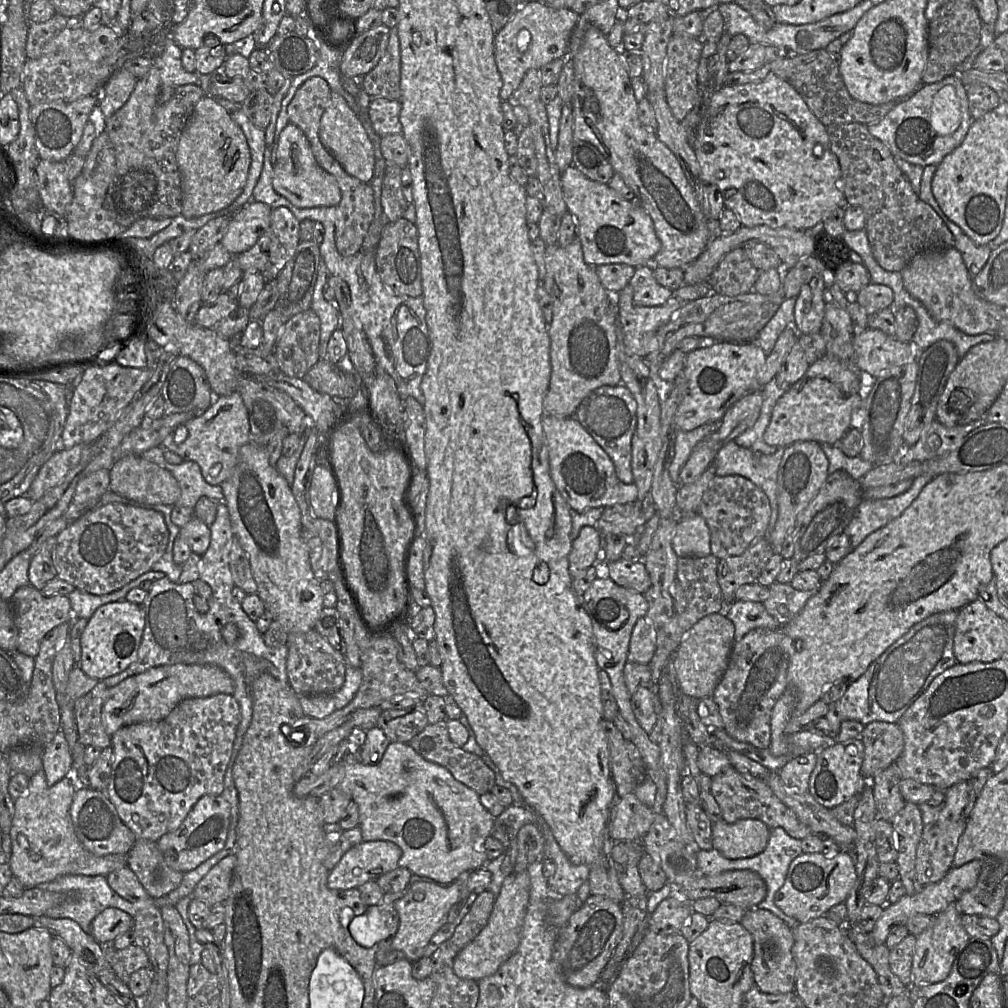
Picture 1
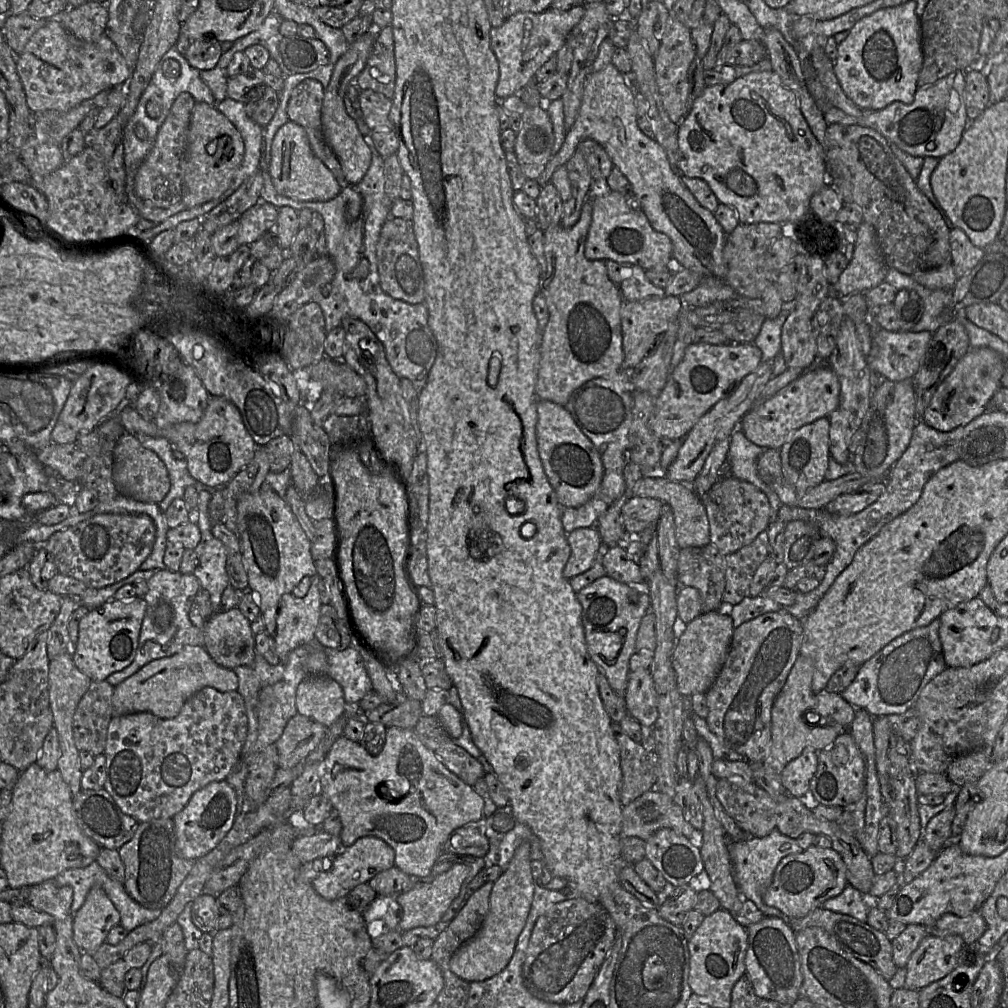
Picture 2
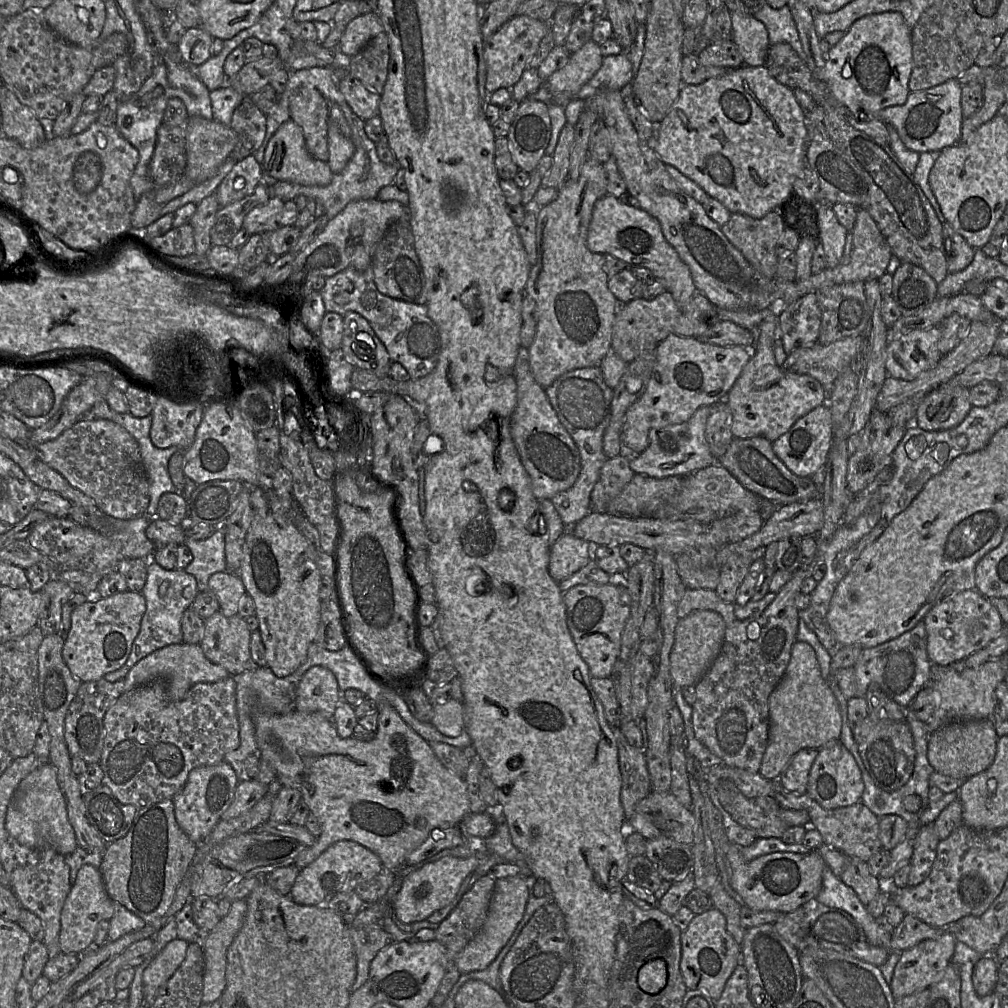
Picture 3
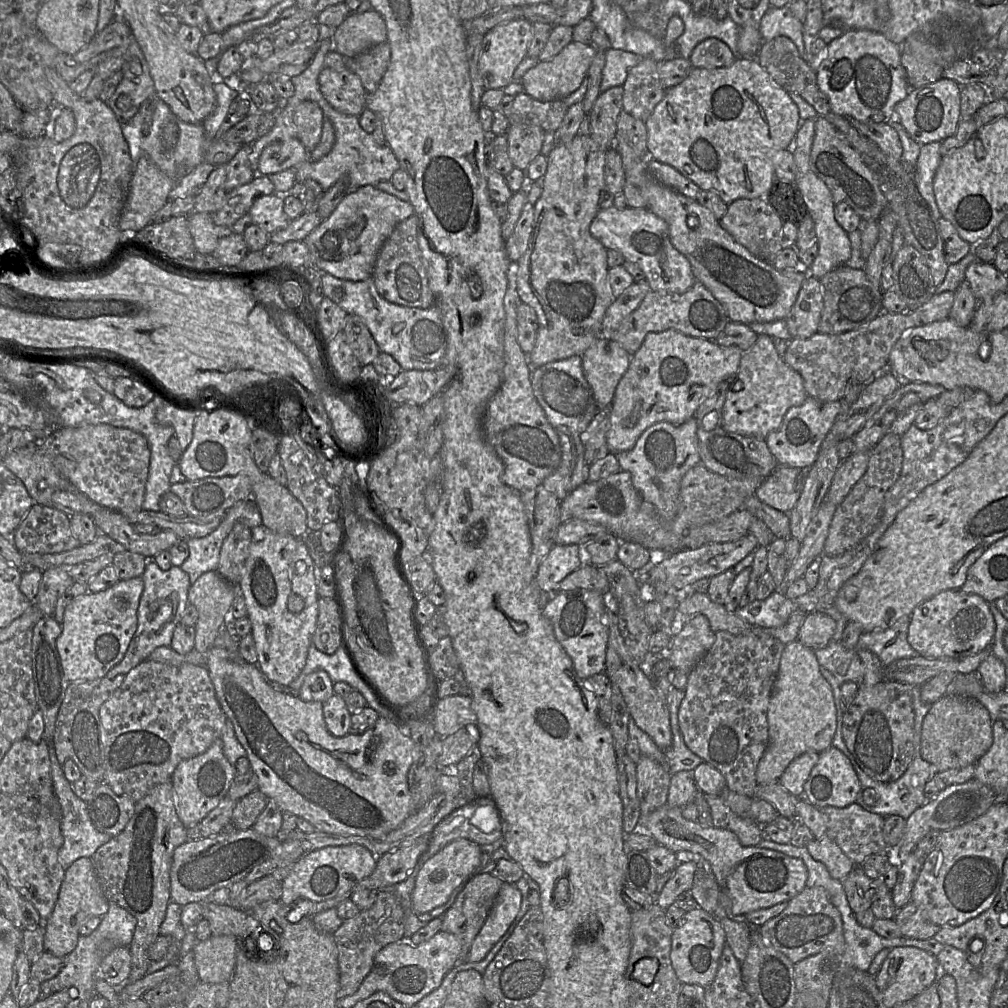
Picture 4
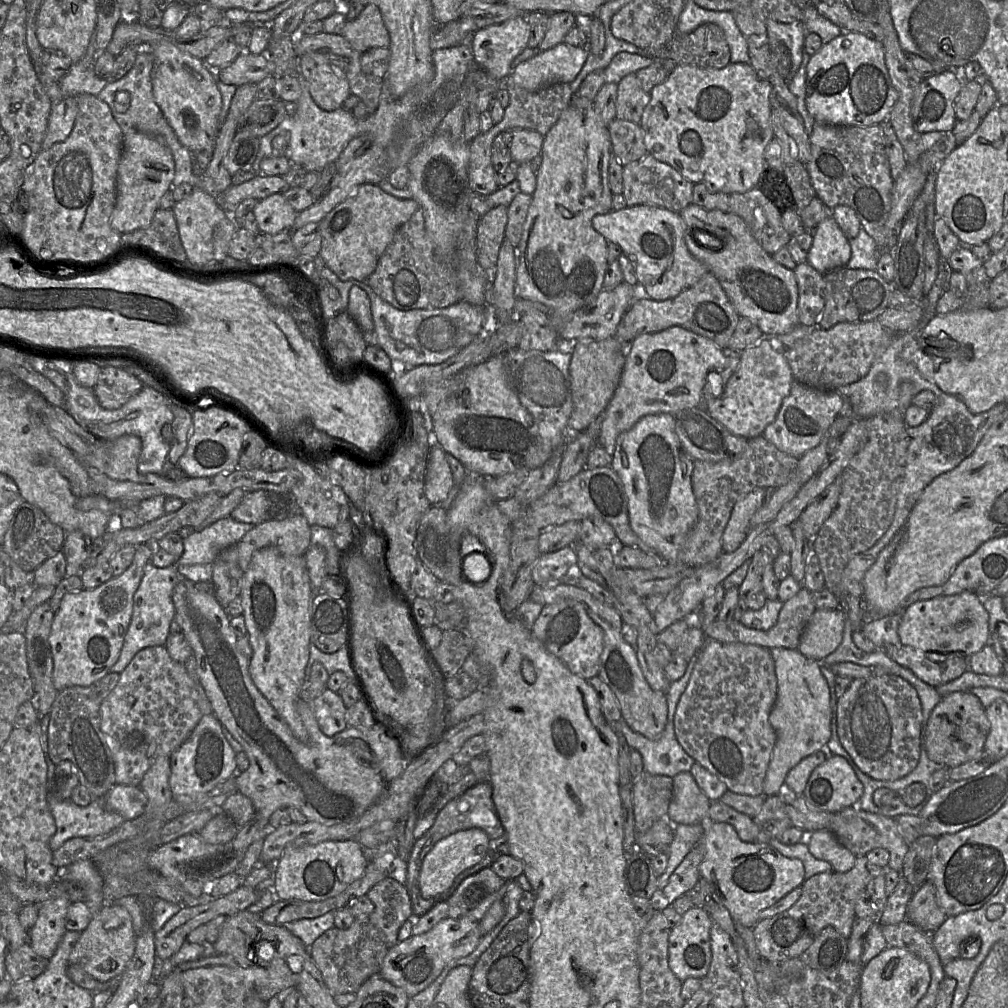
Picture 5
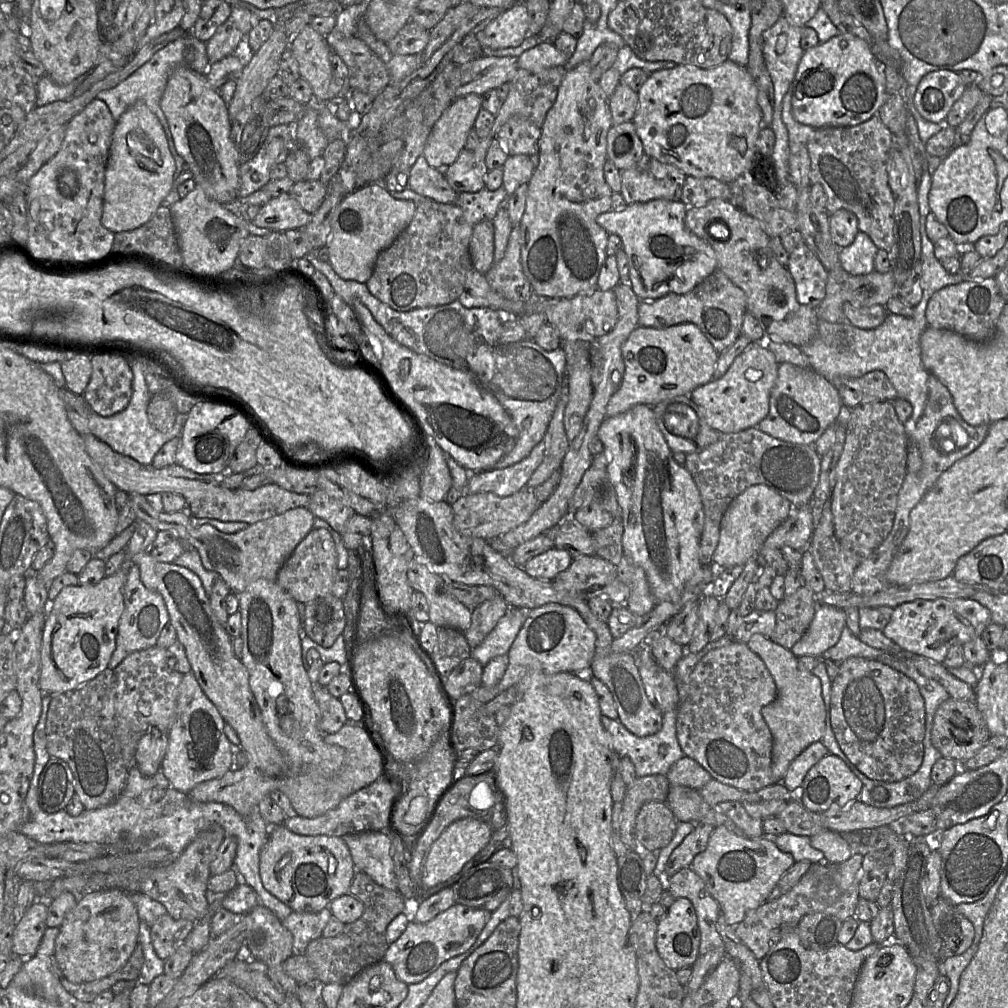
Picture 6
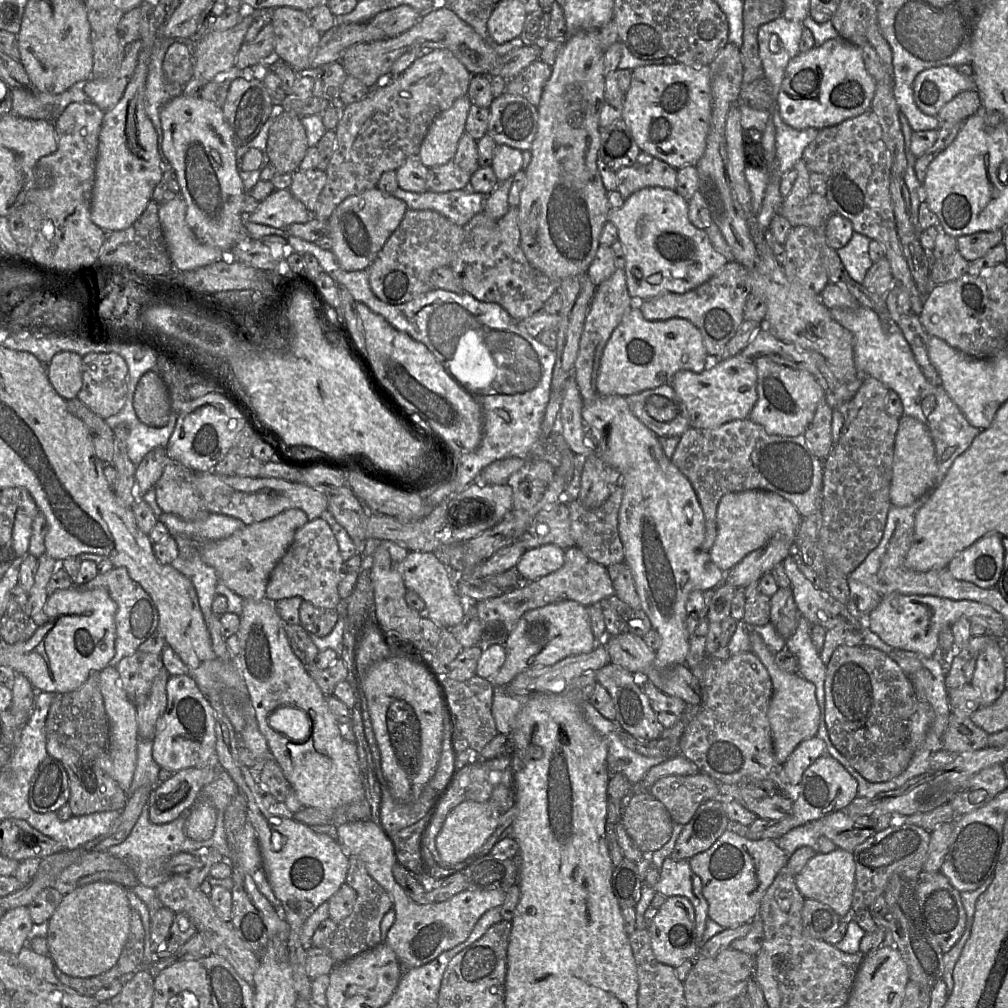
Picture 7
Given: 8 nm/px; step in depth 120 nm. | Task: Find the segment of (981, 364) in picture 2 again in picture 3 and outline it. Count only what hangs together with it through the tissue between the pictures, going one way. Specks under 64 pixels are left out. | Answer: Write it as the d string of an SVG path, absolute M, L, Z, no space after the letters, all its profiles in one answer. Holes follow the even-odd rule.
M937 387L919 403L913 425L926 430L946 430L958 426L970 411L970 388Z

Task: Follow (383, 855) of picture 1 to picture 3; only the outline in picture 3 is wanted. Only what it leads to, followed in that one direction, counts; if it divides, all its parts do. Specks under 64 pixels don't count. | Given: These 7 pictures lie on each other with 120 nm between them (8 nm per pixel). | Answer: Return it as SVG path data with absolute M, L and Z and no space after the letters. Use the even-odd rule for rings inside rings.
M341 840L300 870L289 896L300 905L337 906L358 885L377 876L383 869L381 859L374 852L357 842Z

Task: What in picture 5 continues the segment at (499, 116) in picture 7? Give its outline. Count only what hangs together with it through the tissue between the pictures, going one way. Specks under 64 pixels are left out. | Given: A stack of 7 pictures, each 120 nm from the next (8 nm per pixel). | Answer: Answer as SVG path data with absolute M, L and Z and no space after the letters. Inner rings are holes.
M515 128L501 134L516 164L530 163L536 156L541 155L544 136L538 132Z

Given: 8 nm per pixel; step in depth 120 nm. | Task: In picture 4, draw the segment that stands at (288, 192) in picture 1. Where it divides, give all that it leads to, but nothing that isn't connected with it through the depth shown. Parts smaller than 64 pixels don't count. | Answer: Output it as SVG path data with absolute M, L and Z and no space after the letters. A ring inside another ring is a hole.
M298 138L275 141L264 148L258 163L258 172L271 175L310 159L310 152Z

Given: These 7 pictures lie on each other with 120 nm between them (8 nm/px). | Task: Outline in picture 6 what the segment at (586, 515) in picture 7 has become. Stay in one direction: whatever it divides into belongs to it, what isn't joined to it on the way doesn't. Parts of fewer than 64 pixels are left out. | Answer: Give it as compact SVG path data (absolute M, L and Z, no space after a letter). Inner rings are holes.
M614 518L610 526L590 532L595 554L617 566L624 555L622 545L624 533L622 518Z

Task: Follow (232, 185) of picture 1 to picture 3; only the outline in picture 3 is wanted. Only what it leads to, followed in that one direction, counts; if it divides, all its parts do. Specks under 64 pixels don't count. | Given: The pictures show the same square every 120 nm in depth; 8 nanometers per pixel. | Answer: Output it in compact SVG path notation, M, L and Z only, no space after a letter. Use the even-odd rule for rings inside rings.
M194 116L186 130L186 167L184 175L198 185L213 177L237 145L238 136L232 128L214 119Z

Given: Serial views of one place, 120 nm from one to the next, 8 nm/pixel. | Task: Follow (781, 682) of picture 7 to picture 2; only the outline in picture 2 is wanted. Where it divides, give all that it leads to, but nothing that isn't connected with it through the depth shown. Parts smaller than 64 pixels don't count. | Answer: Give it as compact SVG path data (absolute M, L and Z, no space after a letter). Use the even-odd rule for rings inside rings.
M799 655L787 677L787 680L774 700L771 708L771 738L768 750L762 759L767 771L780 775L783 768L804 750L820 751L830 745L842 731L833 725L808 726L803 715L816 705L816 695L812 691L814 667L812 662Z

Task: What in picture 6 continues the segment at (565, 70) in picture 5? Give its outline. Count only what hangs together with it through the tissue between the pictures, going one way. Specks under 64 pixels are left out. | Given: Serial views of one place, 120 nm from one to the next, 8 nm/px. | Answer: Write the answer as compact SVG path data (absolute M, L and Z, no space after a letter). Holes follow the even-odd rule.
M540 42L522 53L517 58L517 65L518 69L537 73L551 67L565 67L569 59L570 57L559 51L553 42Z

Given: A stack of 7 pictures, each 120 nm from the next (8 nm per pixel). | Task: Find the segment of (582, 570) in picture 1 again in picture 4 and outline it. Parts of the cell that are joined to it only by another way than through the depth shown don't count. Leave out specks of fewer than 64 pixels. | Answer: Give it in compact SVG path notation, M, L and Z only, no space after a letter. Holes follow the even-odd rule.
M555 545L543 562L535 576L538 588L553 596L559 584L584 563L590 563L586 545Z

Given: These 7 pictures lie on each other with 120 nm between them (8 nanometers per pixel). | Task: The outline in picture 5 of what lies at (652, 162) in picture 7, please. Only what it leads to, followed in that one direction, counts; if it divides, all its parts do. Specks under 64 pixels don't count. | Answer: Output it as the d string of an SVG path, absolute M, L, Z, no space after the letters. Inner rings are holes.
M650 154L623 166L622 195L628 207L648 205L680 212L692 203L694 183L682 176L667 163L656 160Z

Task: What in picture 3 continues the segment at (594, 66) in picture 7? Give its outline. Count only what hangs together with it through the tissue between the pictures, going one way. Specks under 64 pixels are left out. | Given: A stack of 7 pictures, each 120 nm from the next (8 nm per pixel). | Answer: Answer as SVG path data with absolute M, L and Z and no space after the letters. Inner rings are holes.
M588 158L582 165L580 175L577 180L567 180L565 184L558 190L555 200L539 209L537 213L536 226L536 243L537 243L537 259L531 267L529 277L525 286L525 296L534 299L537 305L537 332L534 342L528 349L528 360L531 372L544 389L549 387L559 376L574 369L599 366L603 358L612 351L612 332L617 315L617 299L610 291L608 286L609 276L605 270L605 255L594 253L587 247L588 228L592 219L592 213L595 203L607 194L607 176L603 164Z

